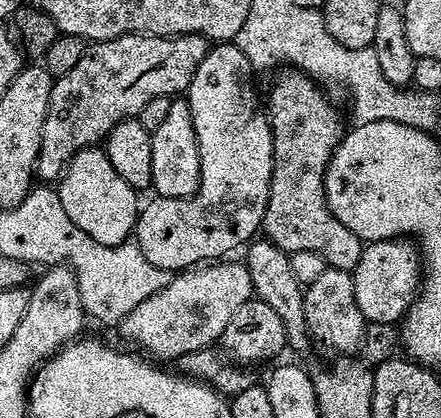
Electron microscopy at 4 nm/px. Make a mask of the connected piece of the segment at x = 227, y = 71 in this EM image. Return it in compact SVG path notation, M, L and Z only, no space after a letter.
M234 41L221 42L212 45L207 51L205 60L197 64L197 72L193 72L193 80L185 91L185 100L189 104L189 112L193 116L193 128L197 132L199 141L199 155L201 156L201 176L199 177L199 190L191 198L160 198L155 201L155 254L153 250L153 261L162 270L172 272L182 271L184 268L194 267L204 260L219 260L234 250L235 245L240 248L246 247L260 233L265 208L269 204L269 192L271 191L271 173L275 167L275 137L271 135L271 119L265 109L264 103L259 102L259 94L255 91L255 86L251 83L253 67L251 61L241 52L241 48L236 46Z

